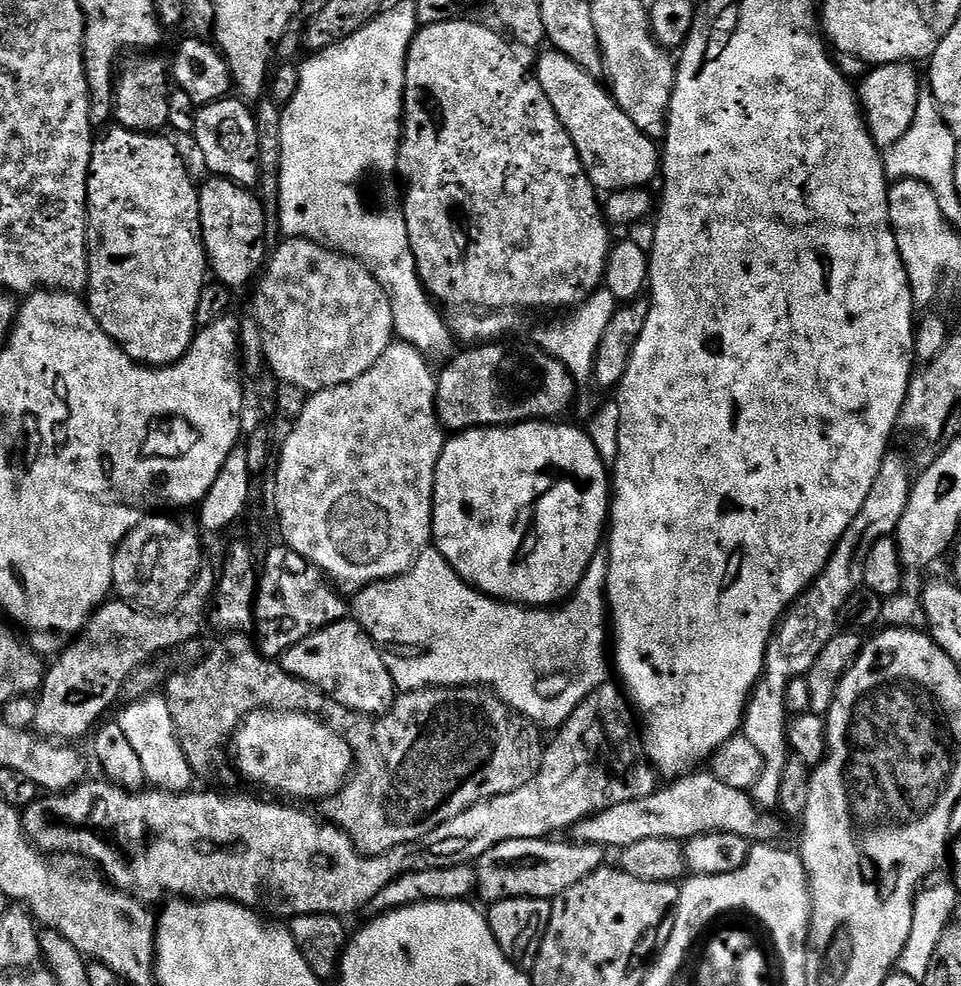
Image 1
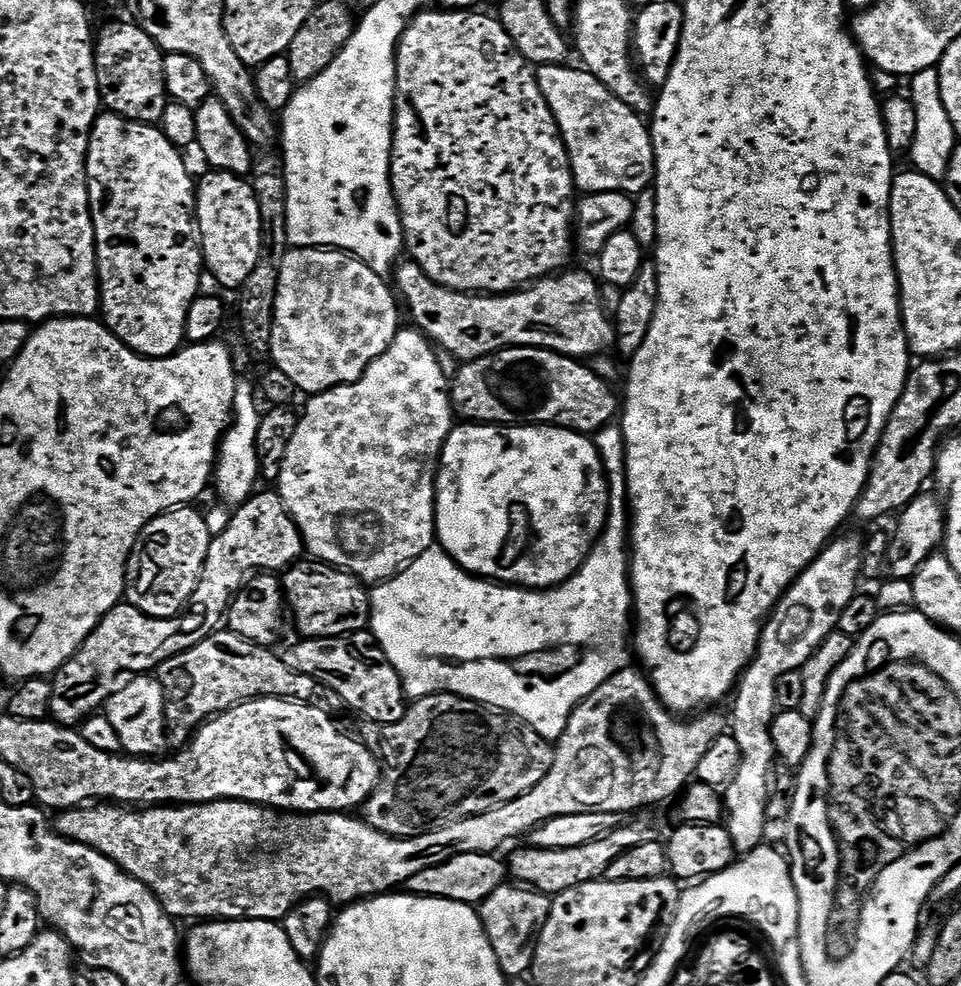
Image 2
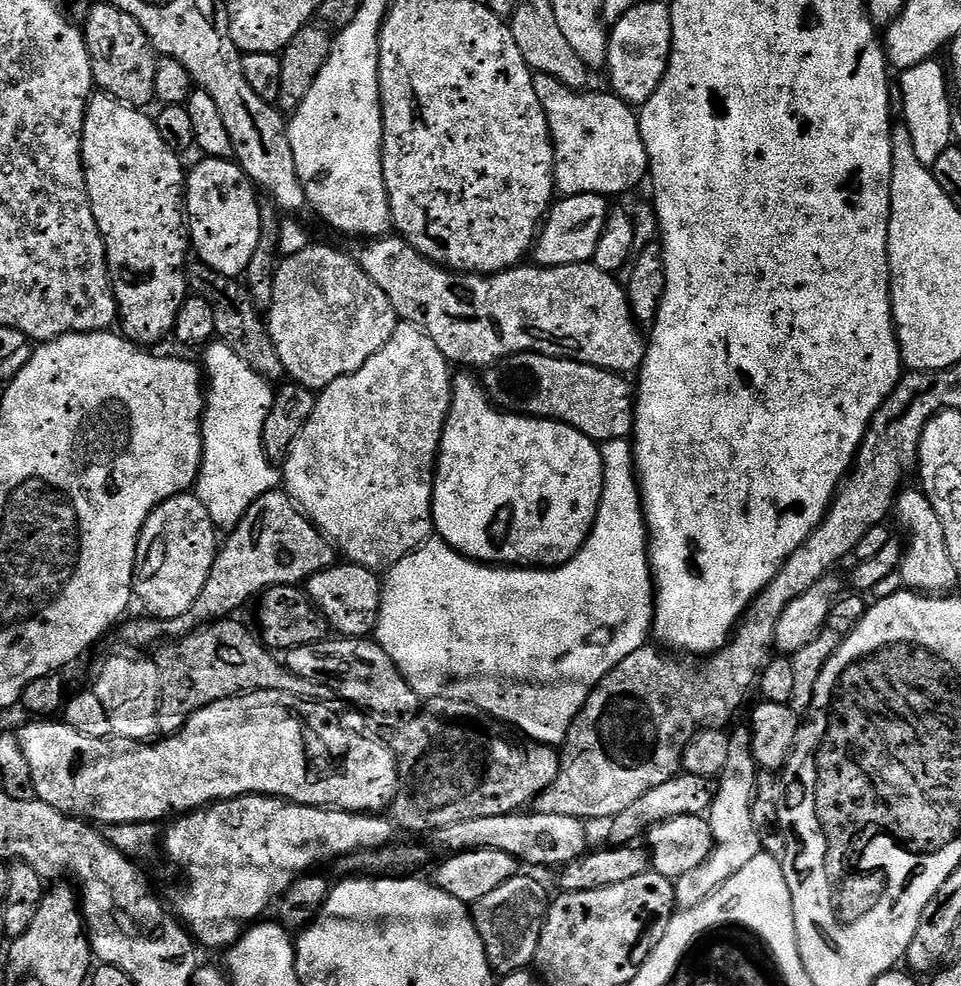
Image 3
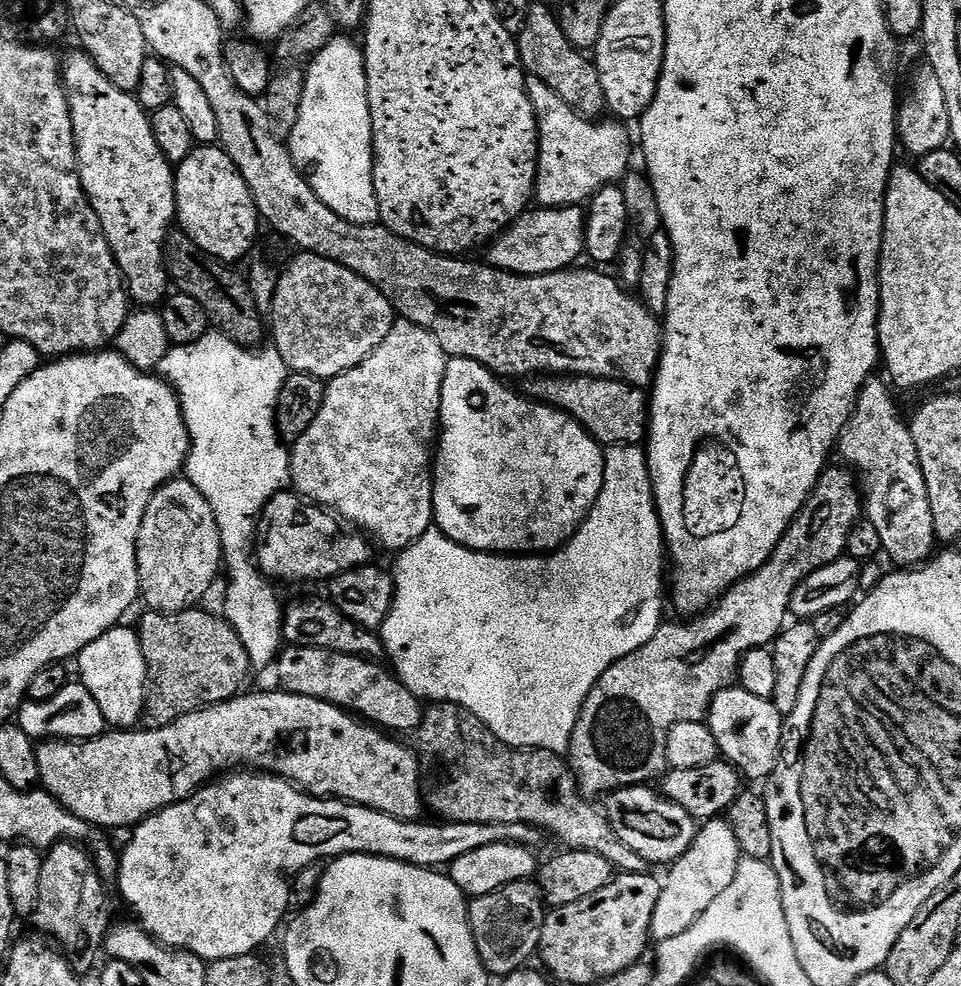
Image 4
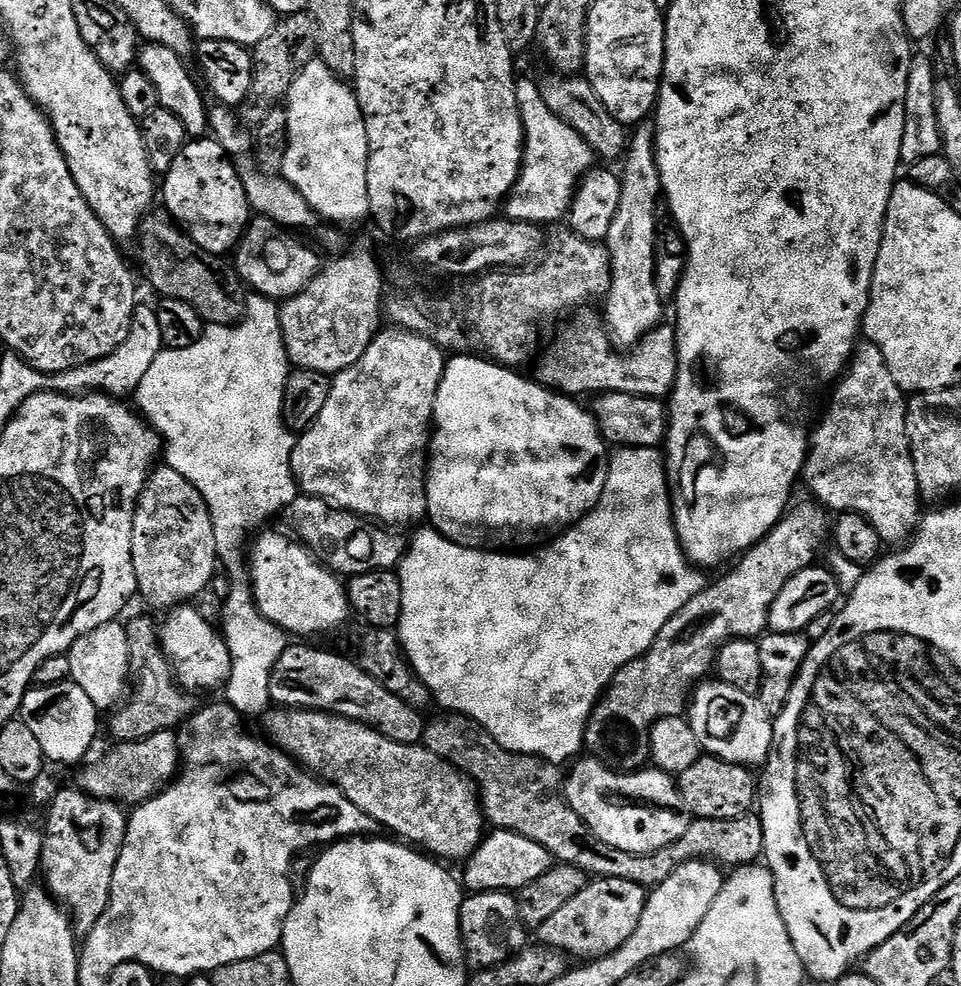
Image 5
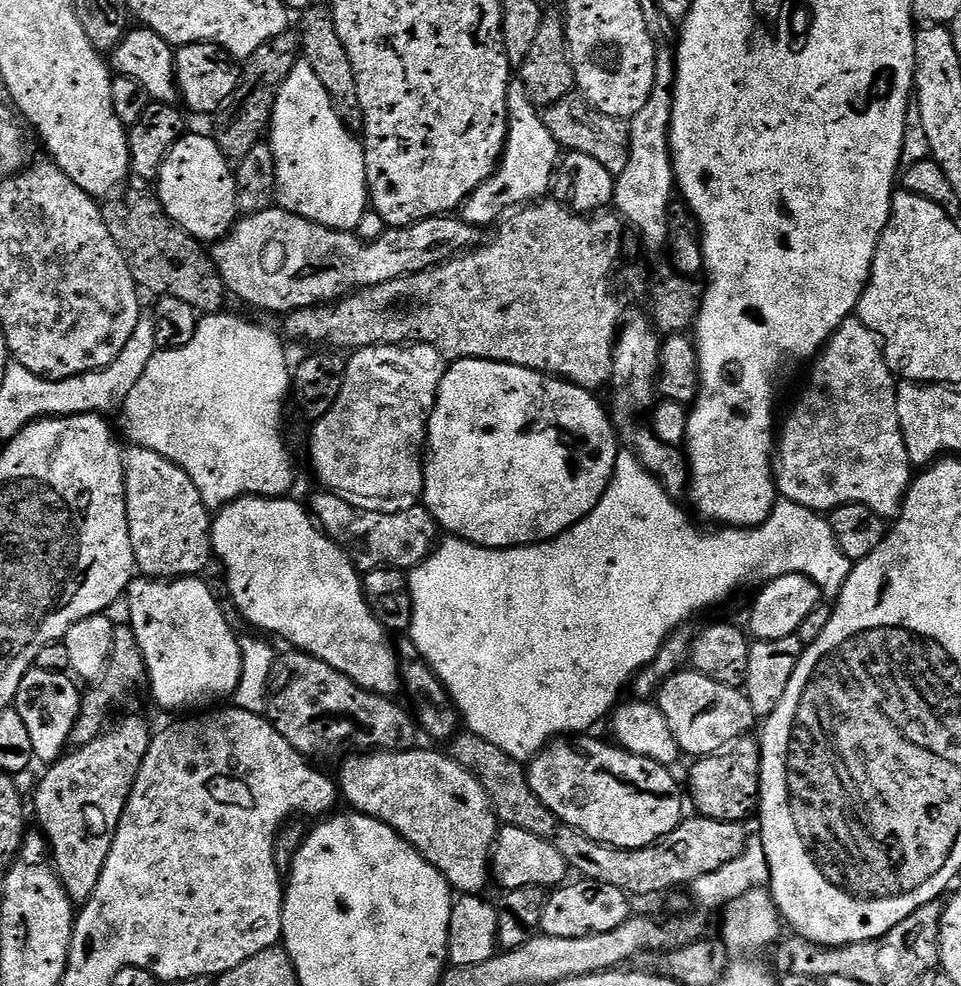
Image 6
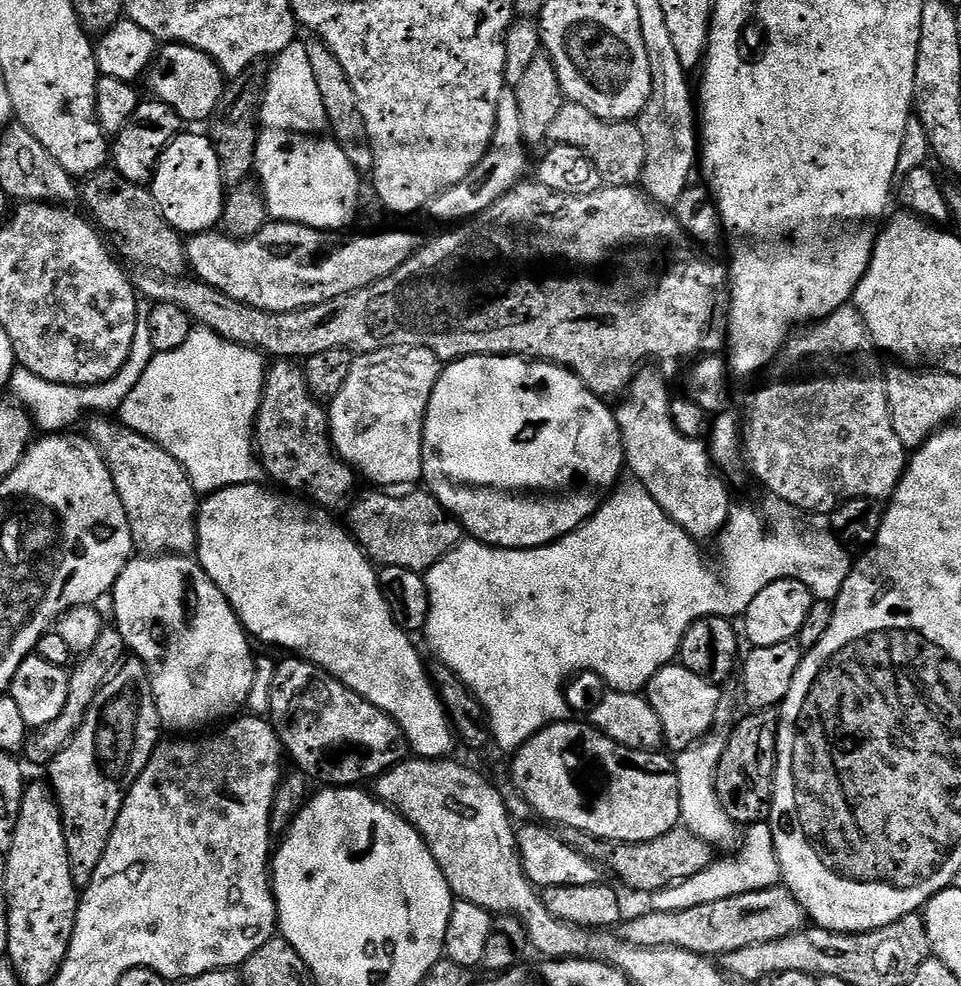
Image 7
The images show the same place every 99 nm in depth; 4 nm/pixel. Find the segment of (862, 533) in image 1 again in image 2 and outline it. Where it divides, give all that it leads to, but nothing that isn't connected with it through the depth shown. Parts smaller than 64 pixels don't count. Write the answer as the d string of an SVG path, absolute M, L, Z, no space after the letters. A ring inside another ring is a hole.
M847 532L829 540L827 546L821 550L820 557L784 591L776 607L772 609L761 627L760 641L756 647L756 654L752 657L752 663L741 672L734 689L736 701L732 704L732 712L730 711L730 734L738 742L740 765L736 771L736 777L723 789L722 799L726 813L726 827L732 836L737 853L753 852L766 840L764 827L767 822L767 804L770 797L768 775L772 772L772 763L777 763L778 760L772 737L772 723L778 711L774 698L774 686L778 684L778 678L782 678L782 674L799 672L804 667L804 663L812 657L814 650L818 650L818 646L826 642L830 633L837 631L842 612L857 596L860 588L858 586L864 571L866 540L863 535L860 537L856 532Z

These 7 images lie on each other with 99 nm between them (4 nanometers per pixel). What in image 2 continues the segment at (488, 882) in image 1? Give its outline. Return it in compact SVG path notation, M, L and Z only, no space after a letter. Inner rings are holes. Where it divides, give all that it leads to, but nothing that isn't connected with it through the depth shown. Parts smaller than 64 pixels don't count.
M632 818L629 822L621 822L615 830L608 832L603 838L586 842L586 846L570 846L566 850L542 850L525 846L520 848L512 856L512 864L510 860L510 876L513 881L519 882L524 886L531 886L537 892L544 892L547 896L554 897L559 892L570 890L574 886L582 886L591 880L599 880L603 877L605 870L610 866L610 862L614 862L614 858L618 858L621 854L626 854L626 850L634 850L634 846L642 846L642 842L650 842L657 839L656 824L652 820L636 820L640 818Z

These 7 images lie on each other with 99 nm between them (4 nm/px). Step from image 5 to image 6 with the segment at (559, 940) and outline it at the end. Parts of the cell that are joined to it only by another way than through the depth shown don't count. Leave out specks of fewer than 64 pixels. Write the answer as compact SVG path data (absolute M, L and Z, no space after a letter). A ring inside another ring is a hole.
M580 878L577 881L577 884L565 883L545 899L544 907L540 910L539 926L543 935L554 938L586 938L590 934L606 934L606 930L618 930L622 922L630 919L630 897L627 892L618 886L597 880Z

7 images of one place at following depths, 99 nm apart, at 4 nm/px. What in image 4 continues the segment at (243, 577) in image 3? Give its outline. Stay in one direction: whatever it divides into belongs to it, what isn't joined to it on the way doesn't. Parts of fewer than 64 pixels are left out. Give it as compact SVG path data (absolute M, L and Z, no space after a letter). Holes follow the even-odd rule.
M285 490L280 493L274 494L272 498L268 502L266 502L264 509L261 510L260 515L256 521L256 535L255 535L255 547L258 549L258 565L261 572L263 572L264 576L268 578L274 578L277 576L280 580L321 580L321 582L327 582L333 580L338 574L342 574L343 572L349 572L350 570L354 570L355 568L362 568L373 563L372 560L372 548L374 549L374 544L371 539L365 533L356 530L349 530L347 527L344 527L341 524L341 521L337 519L335 515L329 509L322 508L318 504L313 504L311 502L306 503L303 496L297 494L292 490Z

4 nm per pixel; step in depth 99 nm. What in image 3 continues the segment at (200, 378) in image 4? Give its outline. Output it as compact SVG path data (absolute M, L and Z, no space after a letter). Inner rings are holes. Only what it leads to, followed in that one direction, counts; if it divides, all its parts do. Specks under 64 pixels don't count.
M222 342L209 343L202 355L206 377L204 417L201 420L203 460L194 490L217 529L231 530L254 501L264 493L275 491L282 480L279 469L266 455L261 438L275 391Z

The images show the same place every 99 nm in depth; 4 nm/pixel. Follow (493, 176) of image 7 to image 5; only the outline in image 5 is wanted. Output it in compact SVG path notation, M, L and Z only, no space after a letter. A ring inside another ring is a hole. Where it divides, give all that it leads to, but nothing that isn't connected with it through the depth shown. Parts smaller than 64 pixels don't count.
M517 79L516 97L524 127L524 161L520 167L520 177L508 194L506 216L518 222L547 226L567 217L576 187L594 167L594 153L578 130L562 122L562 118L558 118L558 114L546 106L535 79Z

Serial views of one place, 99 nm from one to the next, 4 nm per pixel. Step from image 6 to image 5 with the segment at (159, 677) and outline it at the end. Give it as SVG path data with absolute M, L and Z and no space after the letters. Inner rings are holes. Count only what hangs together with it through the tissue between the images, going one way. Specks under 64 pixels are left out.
M177 606L167 613L168 616L158 628L160 645L168 655L168 662L176 673L181 688L201 694L207 688L223 689L231 674L231 654L221 629L211 624L196 606Z

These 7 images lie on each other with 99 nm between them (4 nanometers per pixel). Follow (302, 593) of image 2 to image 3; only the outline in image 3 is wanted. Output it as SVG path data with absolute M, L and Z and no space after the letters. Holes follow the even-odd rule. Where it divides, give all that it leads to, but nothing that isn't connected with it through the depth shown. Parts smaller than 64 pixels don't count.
M347 562L324 568L306 582L306 591L314 607L328 620L329 629L344 638L368 638L375 633L381 587L381 577L373 569Z

